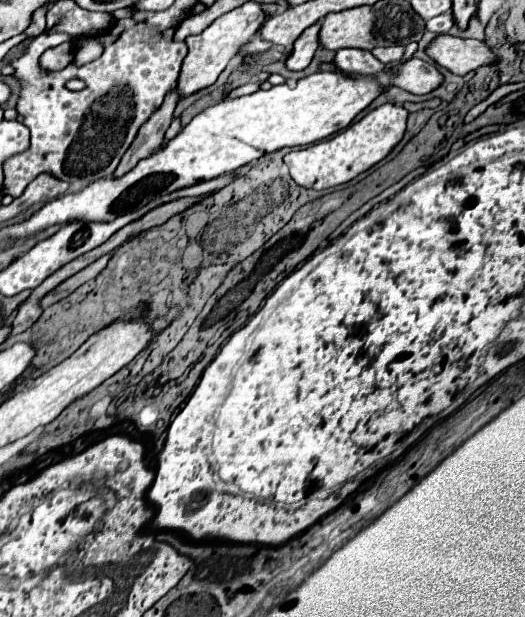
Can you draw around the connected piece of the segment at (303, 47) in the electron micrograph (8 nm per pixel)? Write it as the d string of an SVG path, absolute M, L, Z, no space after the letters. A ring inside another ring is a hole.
M320 22L308 26L308 28L296 38L294 50L292 50L292 54L286 58L286 66L288 66L290 70L304 70L304 68L310 64L316 48L320 46L320 42L318 42L318 32L320 32Z

